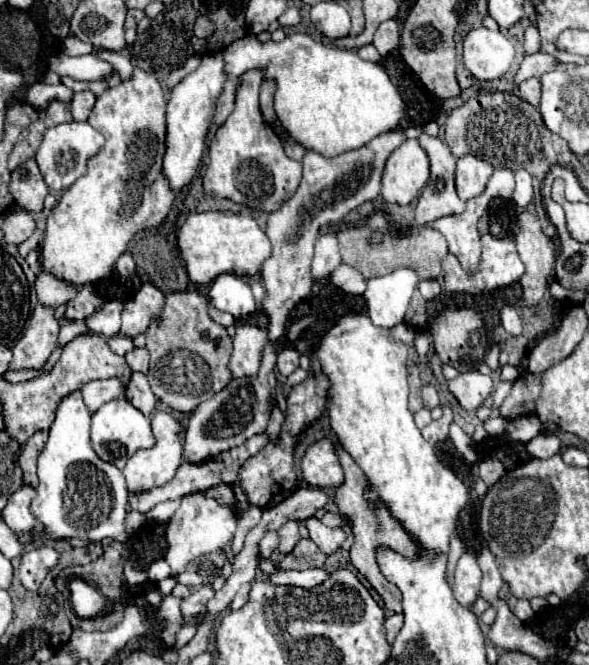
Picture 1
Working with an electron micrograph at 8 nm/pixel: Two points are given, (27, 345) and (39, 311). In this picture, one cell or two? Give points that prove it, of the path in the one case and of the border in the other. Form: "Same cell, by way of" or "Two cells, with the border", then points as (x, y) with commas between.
Same cell, by way of (38, 328)

